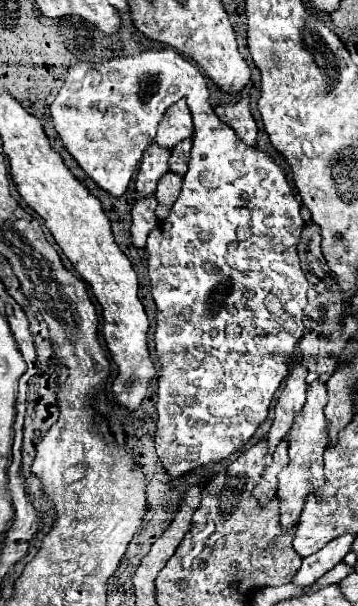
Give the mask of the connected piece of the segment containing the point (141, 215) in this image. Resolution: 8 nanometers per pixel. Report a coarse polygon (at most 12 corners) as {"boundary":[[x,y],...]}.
{"boundary":[[155,197],[133,205],[131,243],[145,247],[157,227]]}

